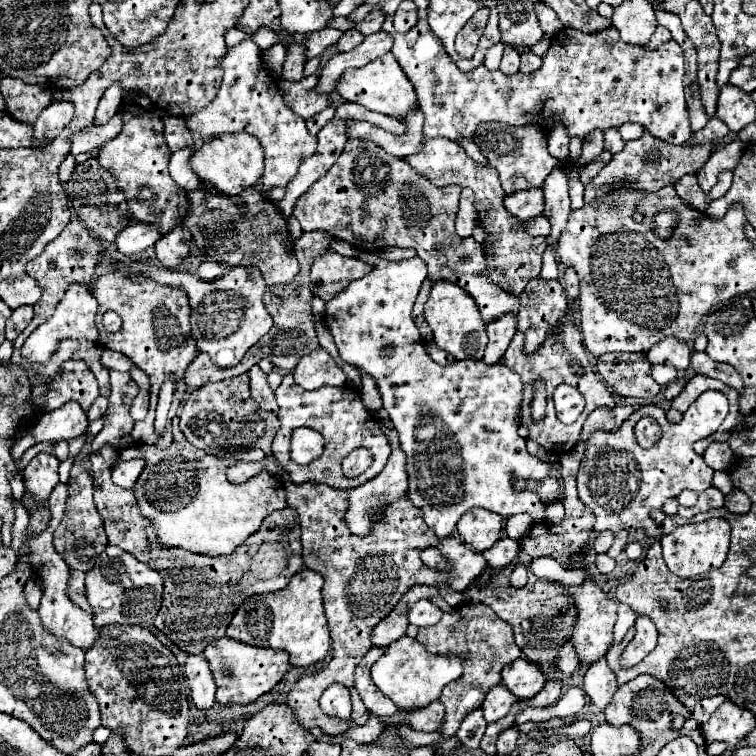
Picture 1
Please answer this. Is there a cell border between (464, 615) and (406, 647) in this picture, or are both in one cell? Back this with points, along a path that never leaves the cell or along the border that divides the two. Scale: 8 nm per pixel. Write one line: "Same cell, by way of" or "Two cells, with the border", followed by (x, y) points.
Two cells, with the border (416, 638), (432, 654), (445, 654), (449, 656), (450, 653), (461, 653), (464, 656), (463, 673), (459, 679), (444, 687), (439, 699)

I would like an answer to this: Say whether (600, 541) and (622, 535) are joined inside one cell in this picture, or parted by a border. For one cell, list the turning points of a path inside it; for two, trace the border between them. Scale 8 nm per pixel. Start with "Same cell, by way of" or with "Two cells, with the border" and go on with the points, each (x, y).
Two cells, with the border (607, 553), (614, 542), (614, 533)

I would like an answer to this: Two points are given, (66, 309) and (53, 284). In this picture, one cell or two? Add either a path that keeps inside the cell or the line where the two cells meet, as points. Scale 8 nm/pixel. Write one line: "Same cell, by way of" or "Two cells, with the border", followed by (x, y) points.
Two cells, with the border (27, 338), (39, 324), (46, 322), (55, 313), (57, 304), (63, 299), (69, 286), (73, 284), (89, 286)

